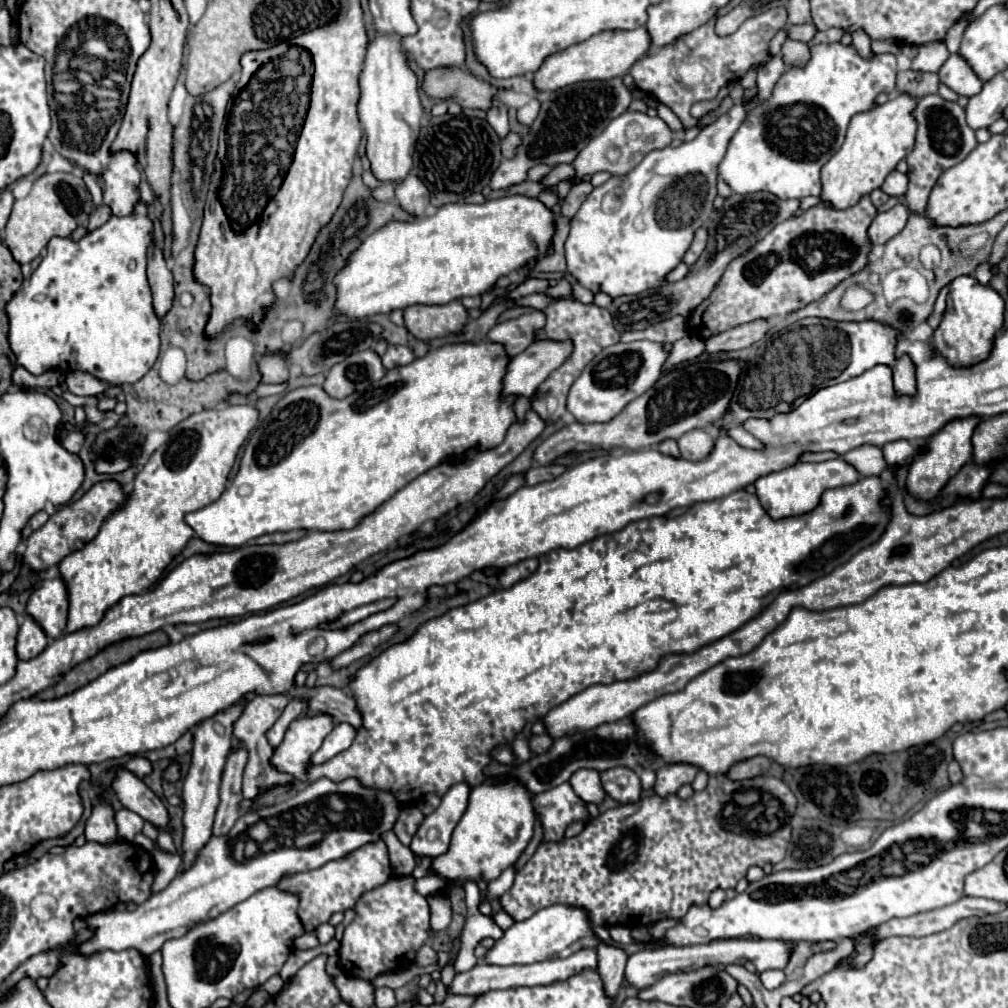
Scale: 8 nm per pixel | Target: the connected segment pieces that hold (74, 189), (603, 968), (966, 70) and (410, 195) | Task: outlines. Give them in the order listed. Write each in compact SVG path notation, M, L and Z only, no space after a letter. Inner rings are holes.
M67 172L43 174L39 180L35 180L31 192L25 198L15 200L3 242L19 264L27 264L41 254L49 238L69 236L77 226L87 224L91 212L91 194L81 176Z
M599 944L597 946L597 952L599 952L599 976L603 980L603 990L605 990L605 996L615 1002L617 998L617 992L623 984L623 968L625 968L625 952L619 950L619 948L613 948L613 946L607 946L607 944Z
M951 54L949 60L941 66L939 78L945 86L949 86L953 92L961 96L975 96L981 92L983 82L977 78L977 74L961 60L959 54Z
M409 174L405 180L395 184L395 198L407 212L423 216L429 204L429 190L415 174Z

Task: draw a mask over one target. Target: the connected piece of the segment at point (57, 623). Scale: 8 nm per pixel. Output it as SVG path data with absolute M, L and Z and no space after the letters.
M61 576L55 580L45 580L27 602L27 612L41 624L49 638L63 634L63 628L67 626L67 610L69 596Z

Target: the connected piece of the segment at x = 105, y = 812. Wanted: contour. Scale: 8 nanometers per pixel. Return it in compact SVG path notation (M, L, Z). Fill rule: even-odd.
M95 804L91 818L85 826L85 838L97 844L113 844L117 842L117 824L113 820L111 804Z

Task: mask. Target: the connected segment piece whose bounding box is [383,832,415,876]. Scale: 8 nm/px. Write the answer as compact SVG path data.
M389 832L389 836L385 836L383 842L387 844L393 872L395 872L397 876L411 874L413 868L415 868L415 856L413 856L413 852L411 852L407 846L403 846L393 832Z

